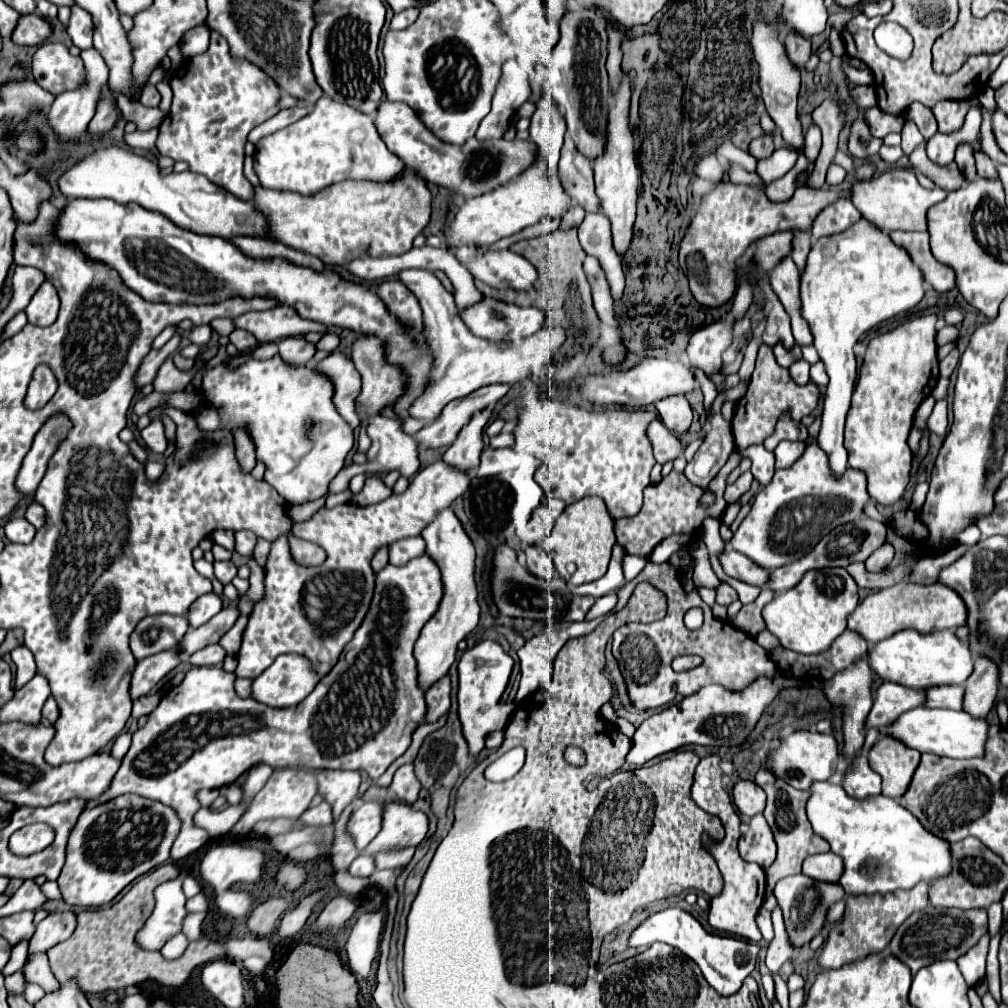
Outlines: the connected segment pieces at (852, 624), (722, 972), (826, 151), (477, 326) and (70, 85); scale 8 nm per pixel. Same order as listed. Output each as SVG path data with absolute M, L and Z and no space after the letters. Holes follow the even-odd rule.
M901 582L891 588L869 594L849 616L847 628L859 632L869 644L875 644L901 630L917 630L923 634L931 634L935 630L947 630L947 628L955 630L967 624L967 614L969 610L961 600L961 596L947 584L937 582L931 586L923 586L923 584Z
M667 908L667 910L653 914L629 938L629 946L635 946L635 948L650 947L653 942L665 942L673 948L679 948L685 956L695 960L699 964L705 980L723 996L735 994L741 988L743 980L757 966L757 960L751 956L749 942L745 942L741 938L733 938L733 936L711 934L689 912L685 912L681 908ZM711 968L719 974L711 974Z
M827 98L821 106L817 106L813 110L813 122L817 122L817 126L823 132L823 146L821 146L819 158L815 162L813 174L807 180L809 188L819 190L825 184L827 170L837 154L837 142L839 142L837 136L839 136L839 130L843 126L843 120L845 120L845 112L843 112L841 104L833 98Z
M483 296L477 304L459 308L459 316L473 334L477 334L479 338L489 338L489 340L507 340L507 338L521 340L525 336L535 334L545 322L543 312L539 308L521 308L521 306L507 304L503 300L489 298L489 296Z
M43 44L33 56L35 82L59 96L67 90L77 90L85 78L85 66L79 56L71 56L65 44Z

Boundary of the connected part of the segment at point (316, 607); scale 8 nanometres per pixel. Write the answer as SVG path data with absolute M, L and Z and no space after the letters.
M439 460L431 466L427 466L425 470L417 472L411 478L411 482L403 494L393 494L387 500L377 502L377 504L369 504L369 506L357 506L357 504L345 502L345 504L339 504L331 510L321 508L311 520L295 524L291 530L293 536L299 536L303 540L327 542L327 562L321 566L315 566L315 568L297 566L291 560L287 536L277 538L271 544L271 552L269 552L267 562L265 562L265 580L263 580L265 596L255 604L255 608L249 616L249 624L243 632L243 644L241 644L241 650L237 654L239 666L237 666L235 674L239 678L253 680L265 668L269 668L277 656L289 652L289 654L303 654L303 656L311 658L315 662L319 676L325 676L335 666L341 650L353 638L357 624L361 624L363 616L369 610L369 602L373 596L373 580L375 580L375 574L371 572L373 554L379 548L391 546L393 542L397 542L401 538L419 536L423 532L423 528L429 526L441 510L449 508L449 504L467 490L467 486L469 486L469 474L453 470L443 460Z

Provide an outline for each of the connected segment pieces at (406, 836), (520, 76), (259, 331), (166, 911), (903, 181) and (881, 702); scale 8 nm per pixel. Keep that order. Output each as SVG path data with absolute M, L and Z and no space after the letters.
M385 802L382 817L381 832L365 850L371 856L387 848L417 846L427 834L427 816L419 814L409 804Z
M507 60L503 66L503 76L497 84L493 96L491 112L481 120L477 130L477 140L495 140L503 138L513 114L527 102L531 96L531 86L527 72L517 64L517 60Z
M277 306L261 312L247 312L241 314L241 318L235 318L233 322L237 328L251 332L259 340L259 344L277 342L289 336L305 336L309 332L321 332L321 334L329 332L329 328L319 322L299 318L299 314L289 306Z
M181 878L165 882L155 890L155 910L137 932L137 944L145 950L161 950L165 942L183 932L183 920L189 914L185 908L185 894L181 890Z
M893 168L881 176L875 176L865 182L853 184L853 204L861 210L863 218L873 222L877 228L885 232L893 230L927 230L927 212L937 202L945 200L947 192L943 188L927 190L919 184L915 172L907 168Z
M883 682L875 692L873 712L869 712L867 728L887 728L901 714L925 704L925 690L909 690L895 682Z

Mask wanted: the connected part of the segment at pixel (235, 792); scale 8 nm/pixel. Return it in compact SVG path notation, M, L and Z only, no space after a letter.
M231 784L231 786L223 786L223 788L219 790L219 794L221 794L221 796L225 796L229 804L237 804L237 802L241 800L241 788L239 788L237 784Z

